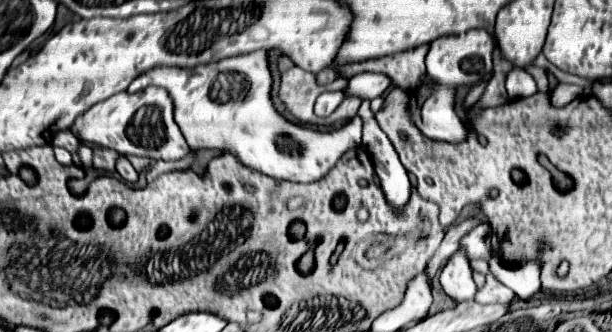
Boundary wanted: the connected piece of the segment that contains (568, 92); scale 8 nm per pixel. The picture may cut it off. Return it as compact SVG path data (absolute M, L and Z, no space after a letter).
M560 83L560 85L552 91L552 101L554 101L556 107L562 107L562 105L570 103L572 99L580 97L582 93L584 93L584 89L578 87L578 85L566 85L566 83Z

